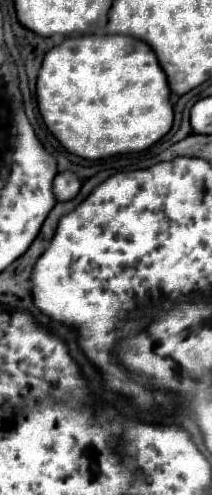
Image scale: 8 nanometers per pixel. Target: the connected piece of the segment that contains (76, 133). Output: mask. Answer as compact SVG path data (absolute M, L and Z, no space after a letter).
M76 36L54 46L42 62L36 100L46 128L72 154L98 160L140 152L172 128L172 104L166 74L154 52L130 36Z

